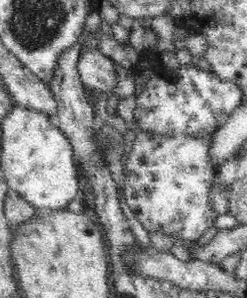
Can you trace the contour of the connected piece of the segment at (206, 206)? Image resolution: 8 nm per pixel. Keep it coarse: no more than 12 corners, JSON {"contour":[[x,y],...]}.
{"contour":[[137,130],[122,187],[147,232],[196,243],[219,214],[212,133]]}

